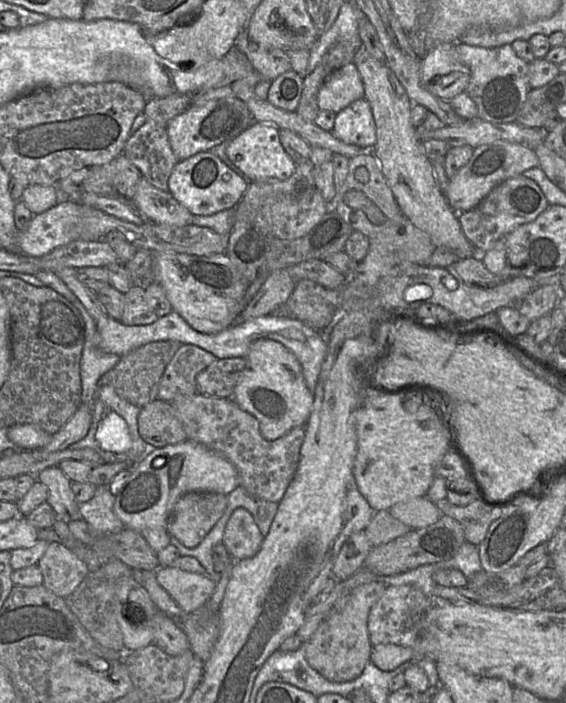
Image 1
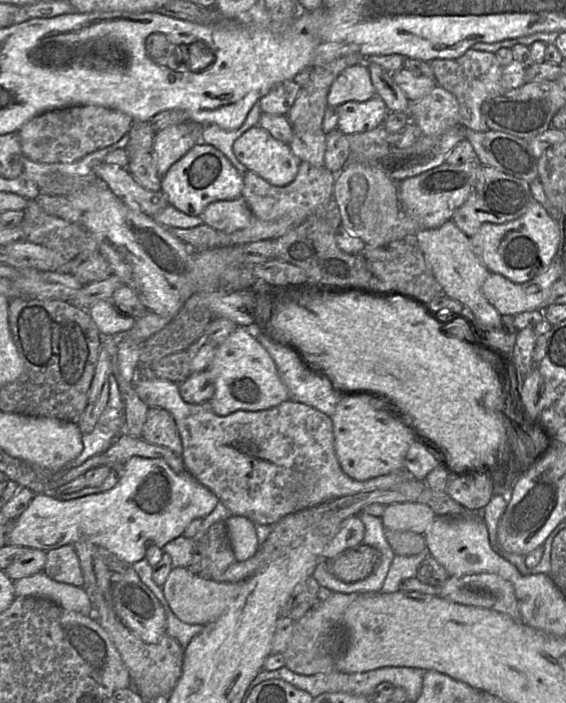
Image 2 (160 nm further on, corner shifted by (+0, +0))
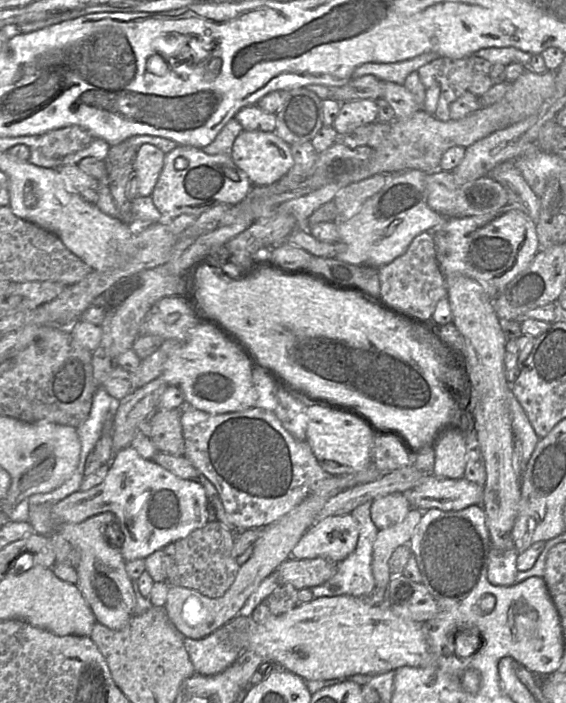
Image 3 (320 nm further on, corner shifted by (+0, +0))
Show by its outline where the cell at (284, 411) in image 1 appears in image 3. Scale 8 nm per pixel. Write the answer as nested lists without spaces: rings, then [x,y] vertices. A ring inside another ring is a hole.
[[[196,324],[181,346],[167,359],[161,375],[169,386],[179,387],[186,403],[210,414],[237,412],[256,407],[252,381],[255,364],[214,328]]]

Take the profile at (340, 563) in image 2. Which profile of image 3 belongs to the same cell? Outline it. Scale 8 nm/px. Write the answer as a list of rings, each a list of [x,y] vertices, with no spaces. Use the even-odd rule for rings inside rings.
[[[323,557],[297,560],[286,559],[274,572],[281,584],[289,584],[298,590],[312,588],[327,582],[336,572],[338,563]]]

